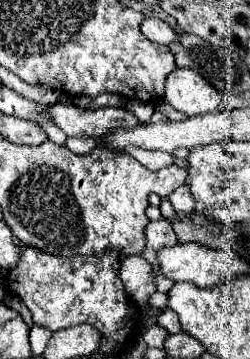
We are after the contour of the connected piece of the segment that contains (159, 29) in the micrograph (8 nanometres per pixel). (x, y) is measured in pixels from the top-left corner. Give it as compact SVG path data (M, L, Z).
M145 17L143 23L141 23L141 33L145 37L149 37L151 41L157 41L157 43L163 43L163 45L169 45L171 41L177 39L175 31L165 21L161 21L157 17L149 17L149 19Z

